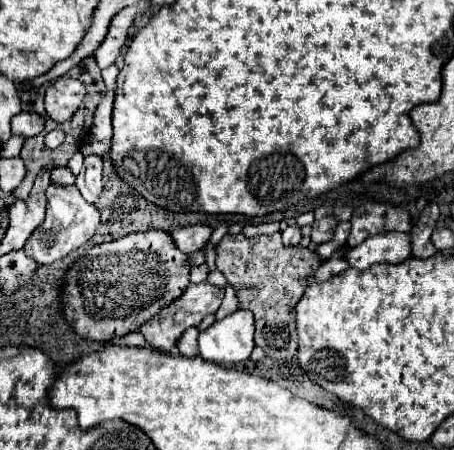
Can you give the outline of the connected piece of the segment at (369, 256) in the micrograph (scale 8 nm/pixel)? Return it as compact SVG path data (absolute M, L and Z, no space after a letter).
M388 232L382 236L372 236L354 248L344 250L344 260L358 270L366 270L378 262L398 264L410 258L410 236L402 232Z

